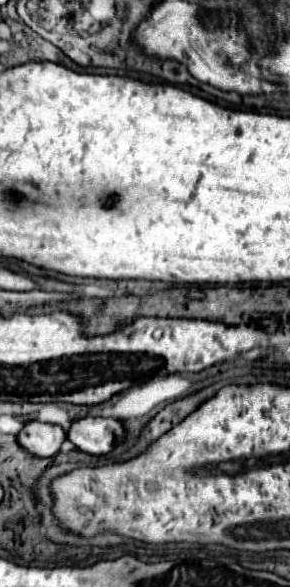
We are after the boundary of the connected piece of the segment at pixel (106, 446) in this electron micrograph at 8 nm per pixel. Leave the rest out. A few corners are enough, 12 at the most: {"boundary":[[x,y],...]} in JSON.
{"boundary":[[82,417],[68,441],[84,453],[108,455],[126,441],[114,417]]}

